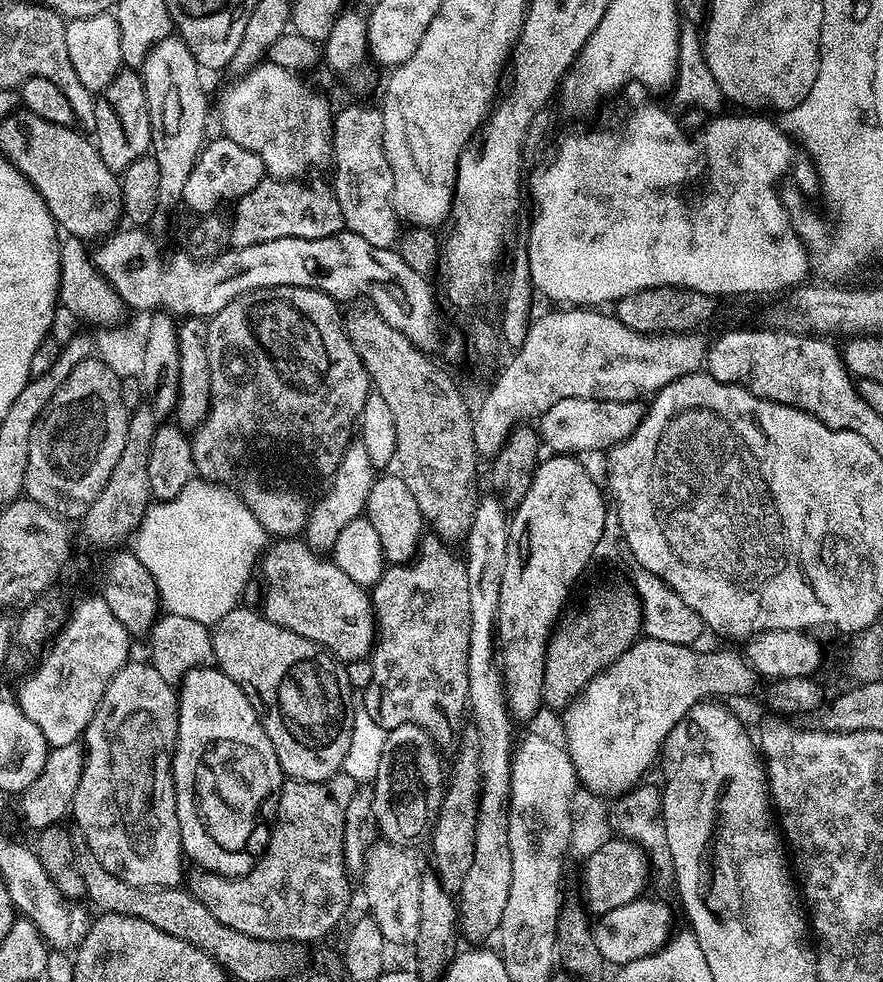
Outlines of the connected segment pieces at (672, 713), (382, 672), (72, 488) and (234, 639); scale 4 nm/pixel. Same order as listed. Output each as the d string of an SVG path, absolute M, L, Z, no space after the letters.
M671 638L662 640L637 639L616 661L599 672L583 692L563 709L564 738L569 757L577 772L579 783L601 798L619 798L641 783L648 772L652 759L662 752L664 739L674 730L696 704L709 698L740 698L752 693L760 677L752 665L740 653L695 652L684 644L675 644Z
M428 534L420 541L419 549L407 564L393 564L385 567L382 578L372 585L370 595L372 598L372 611L376 613L376 647L372 650L370 665L372 664L372 681L368 684L368 693L362 696L362 704L388 704L388 724L413 724L432 735L432 741L438 746L444 744L455 745L456 727L460 719L465 719L468 702L468 651L470 650L470 590L466 578L466 566L459 555L451 552L449 545L435 534Z
M100 359L78 362L74 370L70 370L70 378L62 382L46 410L36 419L34 430L30 430L30 458L26 462L23 495L46 506L46 510L65 521L79 521L86 510L90 510L94 498L102 494L102 486L106 486L114 465L122 454L130 410L122 402L120 381L114 370L110 370Z
M237 606L214 627L212 658L250 698L274 746L285 777L322 782L337 775L350 750L354 726L352 684L343 663L321 644L282 626L274 626L259 611Z

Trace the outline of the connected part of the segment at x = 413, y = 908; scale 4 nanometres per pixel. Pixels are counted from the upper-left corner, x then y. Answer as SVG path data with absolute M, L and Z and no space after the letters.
M385 840L377 841L366 855L366 866L362 872L368 914L374 918L385 943L389 945L411 947L415 945L421 930L419 883L422 870L410 855L412 854L407 849L396 844Z

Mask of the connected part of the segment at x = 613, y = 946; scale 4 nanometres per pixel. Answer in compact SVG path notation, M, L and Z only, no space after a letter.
M650 896L640 897L625 906L601 913L598 919L593 925L595 945L598 946L605 963L616 964L615 966L626 965L663 948L671 939L674 930L671 908L660 900L650 899Z

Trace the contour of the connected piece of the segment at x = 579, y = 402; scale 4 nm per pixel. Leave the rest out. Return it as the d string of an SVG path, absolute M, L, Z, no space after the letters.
M565 398L556 402L538 419L541 445L552 454L584 454L600 452L621 444L642 422L645 405L639 399L632 401L604 401L594 398Z

